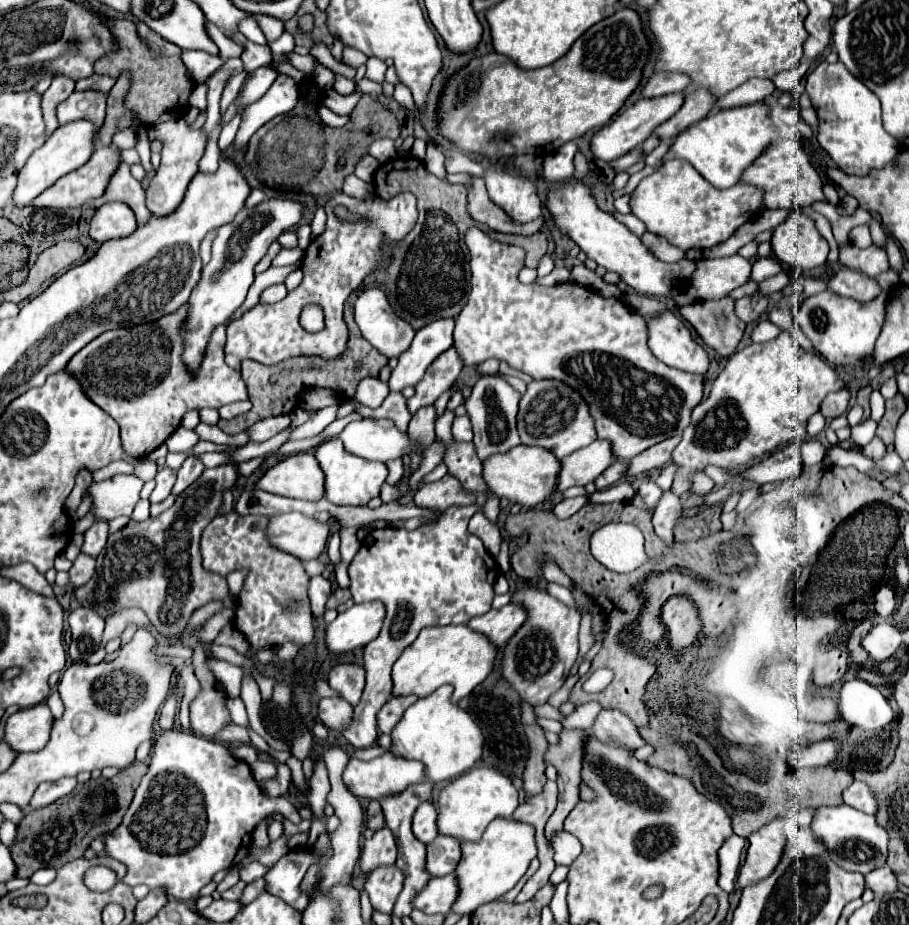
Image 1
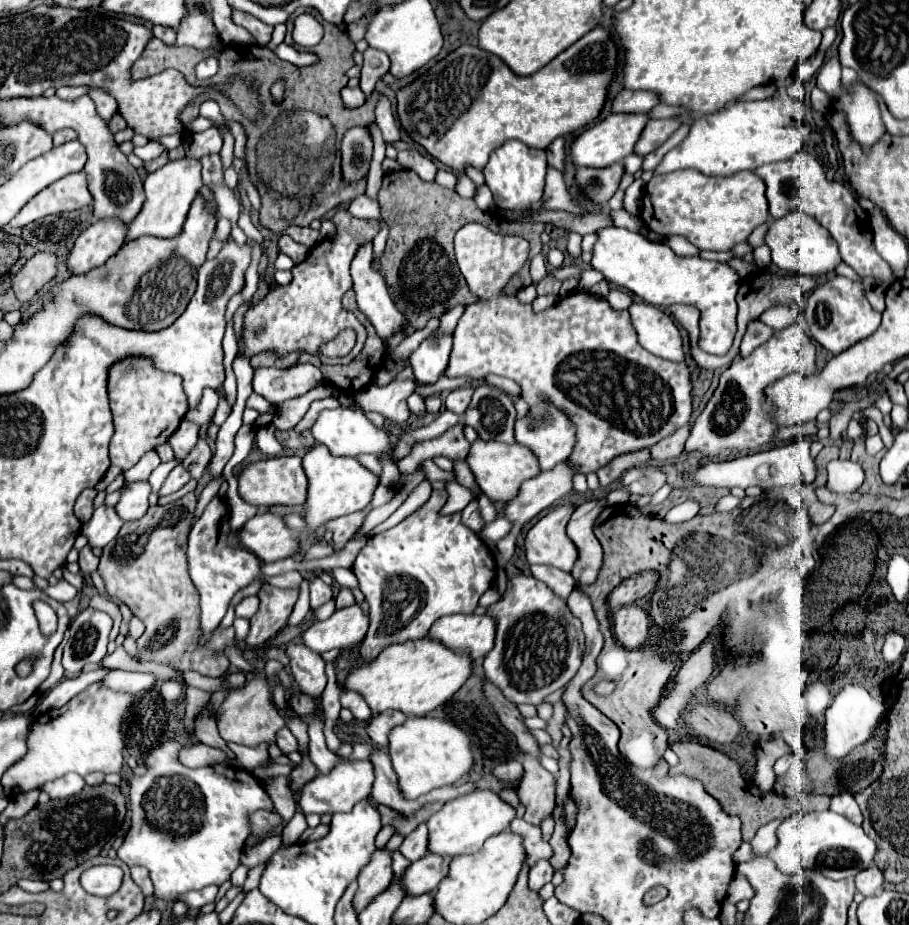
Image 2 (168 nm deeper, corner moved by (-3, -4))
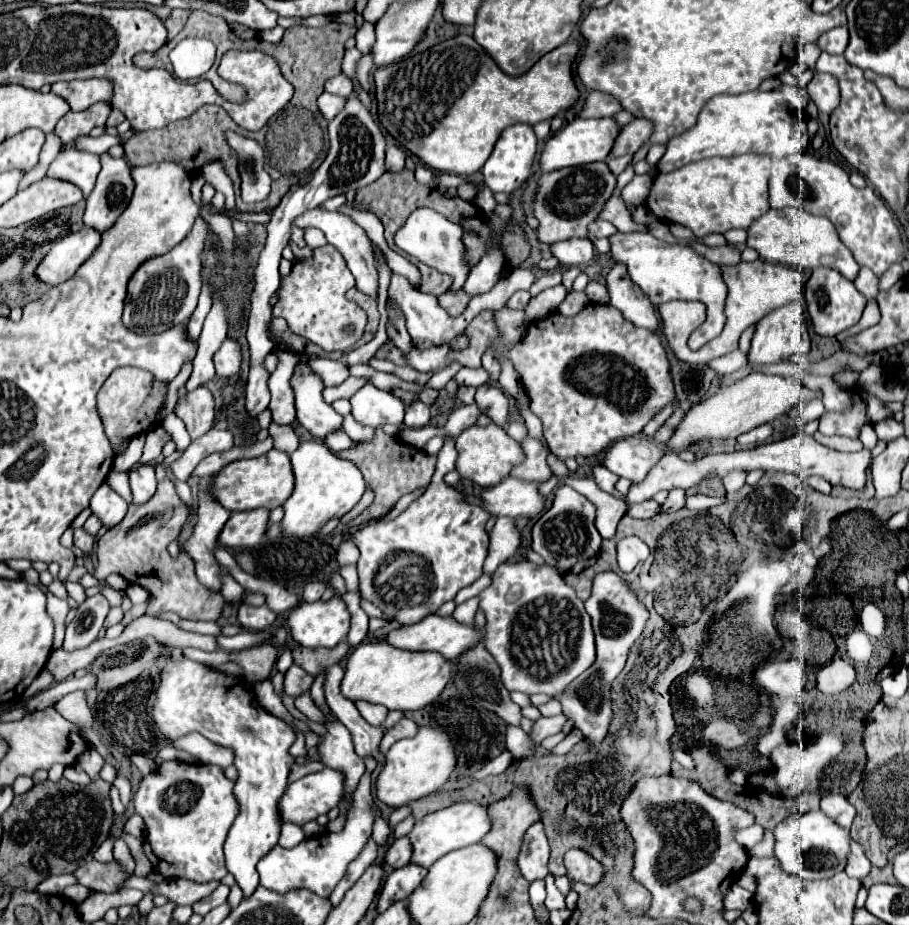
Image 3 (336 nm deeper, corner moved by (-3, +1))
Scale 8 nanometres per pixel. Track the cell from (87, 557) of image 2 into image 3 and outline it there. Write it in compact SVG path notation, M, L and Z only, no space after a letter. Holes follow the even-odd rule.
M74 529L74 545L84 553L90 553L94 547L94 537L88 535L84 529Z

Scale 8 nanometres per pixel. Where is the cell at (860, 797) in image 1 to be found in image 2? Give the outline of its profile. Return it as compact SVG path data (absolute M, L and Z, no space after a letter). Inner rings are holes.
M844 792L840 796L832 796L830 810L846 816L854 824L862 824L862 812L860 812L860 808L858 808L858 804L856 804L856 800L854 800L854 796L850 792Z

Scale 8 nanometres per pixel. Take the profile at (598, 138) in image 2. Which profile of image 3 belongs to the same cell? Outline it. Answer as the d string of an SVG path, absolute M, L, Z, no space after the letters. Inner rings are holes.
M602 117L602 119L574 119L568 123L562 131L552 135L544 151L540 155L540 167L544 173L562 169L562 167L574 167L574 165L586 165L594 161L606 161L606 157L612 153L616 137L620 135L620 125L612 117Z

